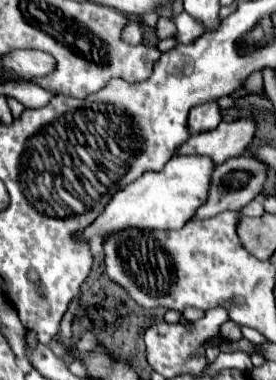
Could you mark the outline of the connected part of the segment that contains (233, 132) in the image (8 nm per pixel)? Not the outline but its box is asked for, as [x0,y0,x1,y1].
[177,119,255,163]

